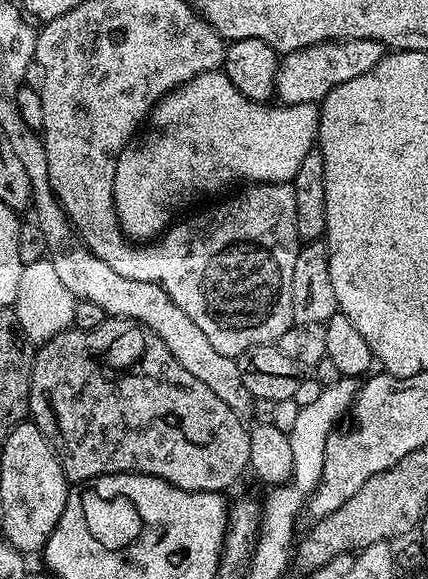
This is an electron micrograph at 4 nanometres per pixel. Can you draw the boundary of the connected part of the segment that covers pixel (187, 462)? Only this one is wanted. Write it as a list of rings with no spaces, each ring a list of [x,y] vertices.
[[[107,318],[95,329],[83,329],[78,326],[70,330],[59,332],[51,340],[47,340],[38,345],[31,362],[31,407],[29,409],[30,419],[39,427],[41,434],[50,442],[51,449],[59,455],[59,461],[63,467],[63,473],[68,481],[78,482],[97,478],[105,474],[117,474],[118,472],[140,472],[146,476],[156,476],[181,490],[190,492],[221,492],[226,493],[230,484],[235,484],[239,480],[239,475],[249,468],[249,446],[251,445],[251,433],[244,417],[238,416],[205,382],[193,378],[173,354],[169,354],[169,346],[153,334],[144,324],[138,324],[136,320],[121,320],[118,318]]]

